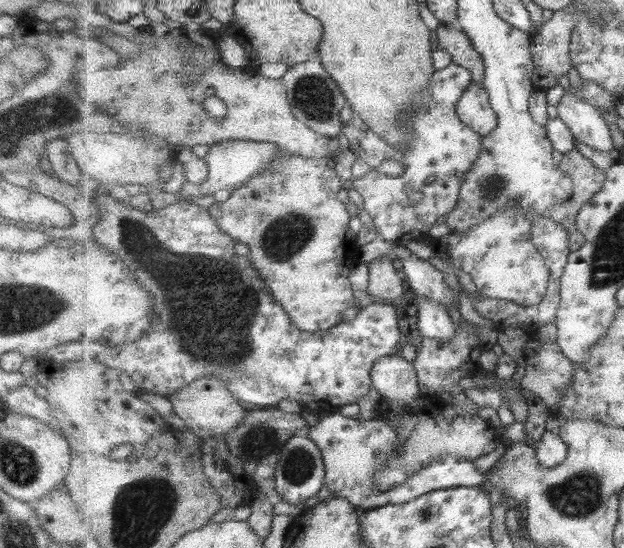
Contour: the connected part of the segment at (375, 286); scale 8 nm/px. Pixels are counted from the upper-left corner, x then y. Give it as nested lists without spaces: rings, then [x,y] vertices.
[[[380,257],[369,264],[369,287],[366,292],[372,300],[403,303],[406,278],[398,277],[398,271],[390,257]]]

